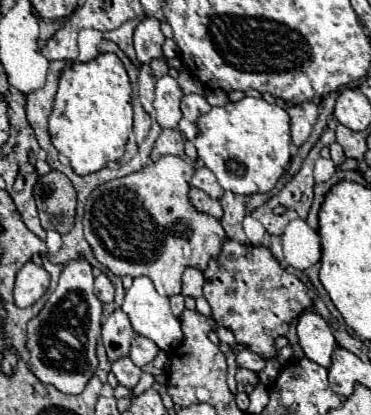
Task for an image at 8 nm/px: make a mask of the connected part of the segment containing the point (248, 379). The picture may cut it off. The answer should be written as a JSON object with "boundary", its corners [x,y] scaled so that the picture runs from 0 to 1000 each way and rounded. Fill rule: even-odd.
{"boundary":[[[639,889],[639,899],[633,899],[633,918],[639,923],[655,923],[655,928],[693,928],[693,904],[682,899],[682,894],[671,894],[671,889]]]}

